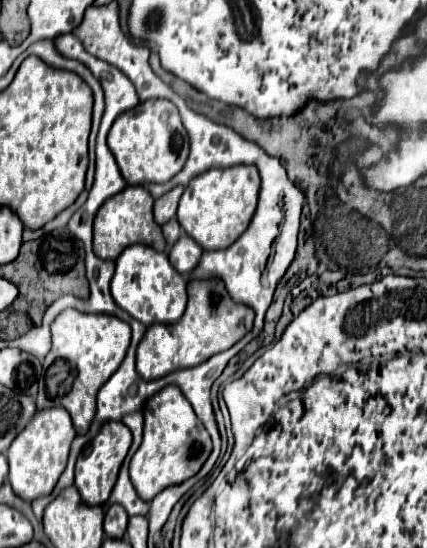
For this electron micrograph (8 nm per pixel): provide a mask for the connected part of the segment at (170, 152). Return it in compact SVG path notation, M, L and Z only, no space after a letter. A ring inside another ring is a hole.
M148 100L120 114L108 134L108 148L116 158L122 178L132 186L164 184L178 174L188 158L188 138L176 106L168 100ZM180 136L178 144L174 138Z

